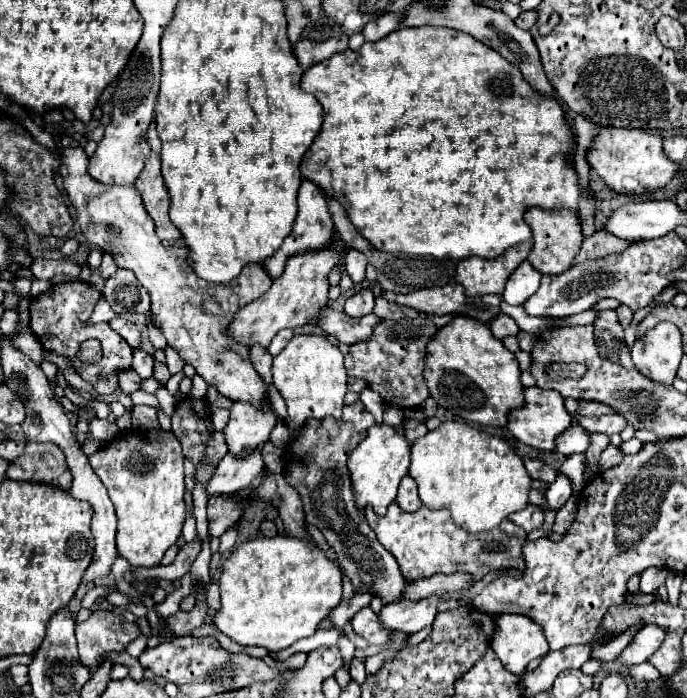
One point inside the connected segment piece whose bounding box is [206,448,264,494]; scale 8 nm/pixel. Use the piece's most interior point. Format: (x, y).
(232, 475)

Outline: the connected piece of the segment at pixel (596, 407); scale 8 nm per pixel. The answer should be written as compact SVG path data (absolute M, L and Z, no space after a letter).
M580 400L578 412L588 414L588 416L602 416L602 414L612 414L614 410L608 404L598 404L598 402L592 402L592 400Z

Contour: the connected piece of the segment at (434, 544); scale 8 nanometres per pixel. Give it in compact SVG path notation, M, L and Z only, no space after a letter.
M390 504L386 516L374 514L372 508L366 510L366 520L370 528L376 532L380 544L398 560L400 570L408 582L422 580L426 576L434 576L438 572L442 574L454 574L454 572L468 572L474 576L474 580L480 580L488 572L504 570L504 568L518 568L524 570L522 560L522 544L526 540L526 532L516 526L514 522L506 524L502 522L498 528L490 532L482 532L482 536L470 536L470 532L458 528L450 512L444 508L430 510L422 508L414 514L402 512L398 504Z

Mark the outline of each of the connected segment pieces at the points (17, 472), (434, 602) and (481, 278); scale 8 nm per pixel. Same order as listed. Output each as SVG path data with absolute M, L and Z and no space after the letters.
M26 444L24 454L10 462L6 470L10 480L26 480L26 482L46 482L70 490L72 476L70 468L66 468L66 458L62 456L62 448L56 444Z
M428 596L418 602L410 602L410 600L392 602L380 610L380 620L386 628L412 634L434 622L440 602L442 598L438 596Z
M520 244L492 260L476 256L464 258L456 266L456 282L464 286L468 298L484 294L502 294L508 276L522 260L526 260L528 252L530 246Z

